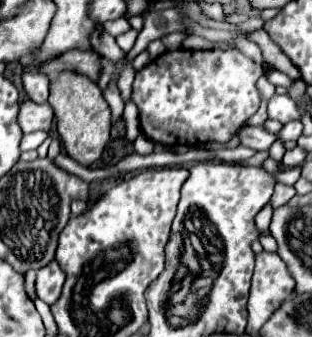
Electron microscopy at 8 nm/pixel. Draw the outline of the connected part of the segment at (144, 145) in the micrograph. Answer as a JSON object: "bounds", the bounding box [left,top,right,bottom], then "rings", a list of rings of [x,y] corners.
{"bounds":[133,135,155,157],"rings":[[[139,135],[139,137],[135,139],[135,143],[133,143],[133,145],[135,145],[135,151],[137,151],[139,155],[143,155],[143,157],[145,157],[145,155],[151,155],[151,153],[153,153],[153,149],[155,149],[155,143],[153,143],[153,141],[149,141],[149,139],[147,139],[147,137],[143,137],[143,135]]]}

